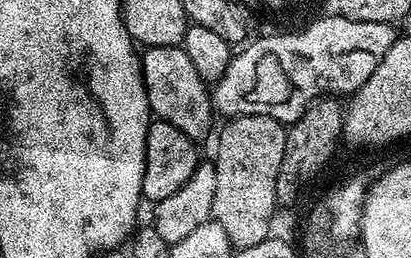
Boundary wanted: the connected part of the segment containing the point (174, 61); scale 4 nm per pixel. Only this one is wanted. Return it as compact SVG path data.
M150 46L140 55L139 61L150 111L160 121L175 124L175 128L179 128L179 132L183 132L187 137L201 140L201 137L213 126L215 111L210 87L199 76L199 72L195 72L191 60L187 57L187 52L181 46Z

